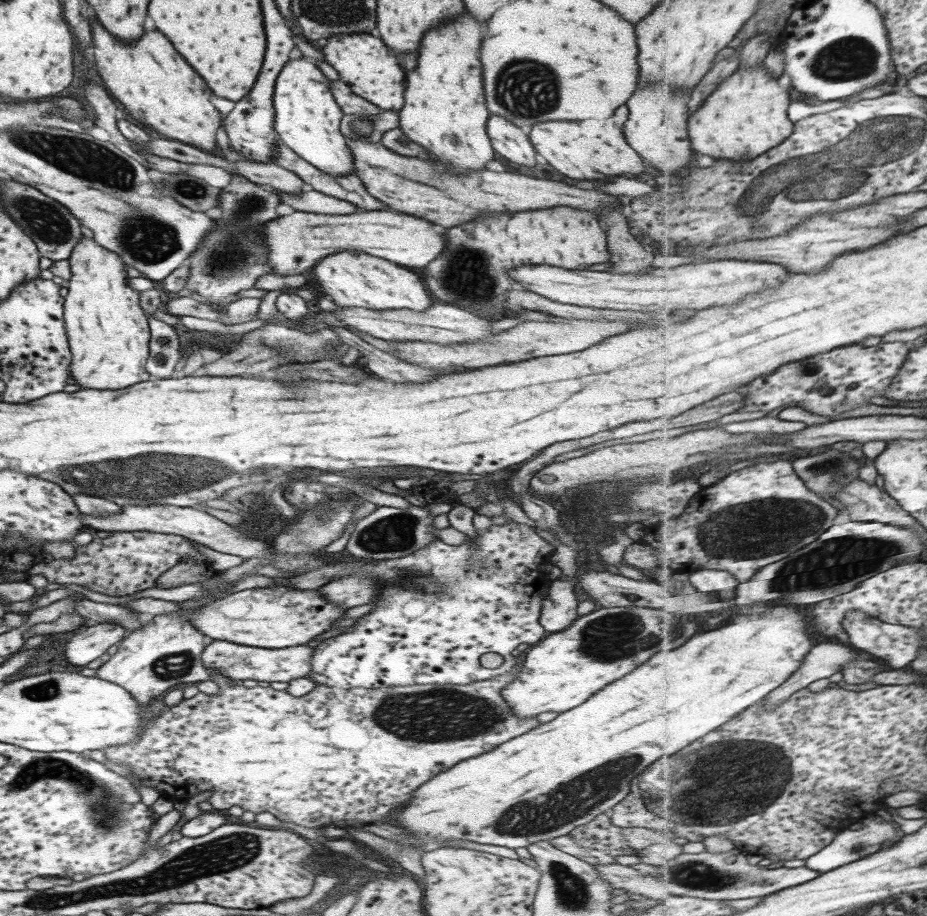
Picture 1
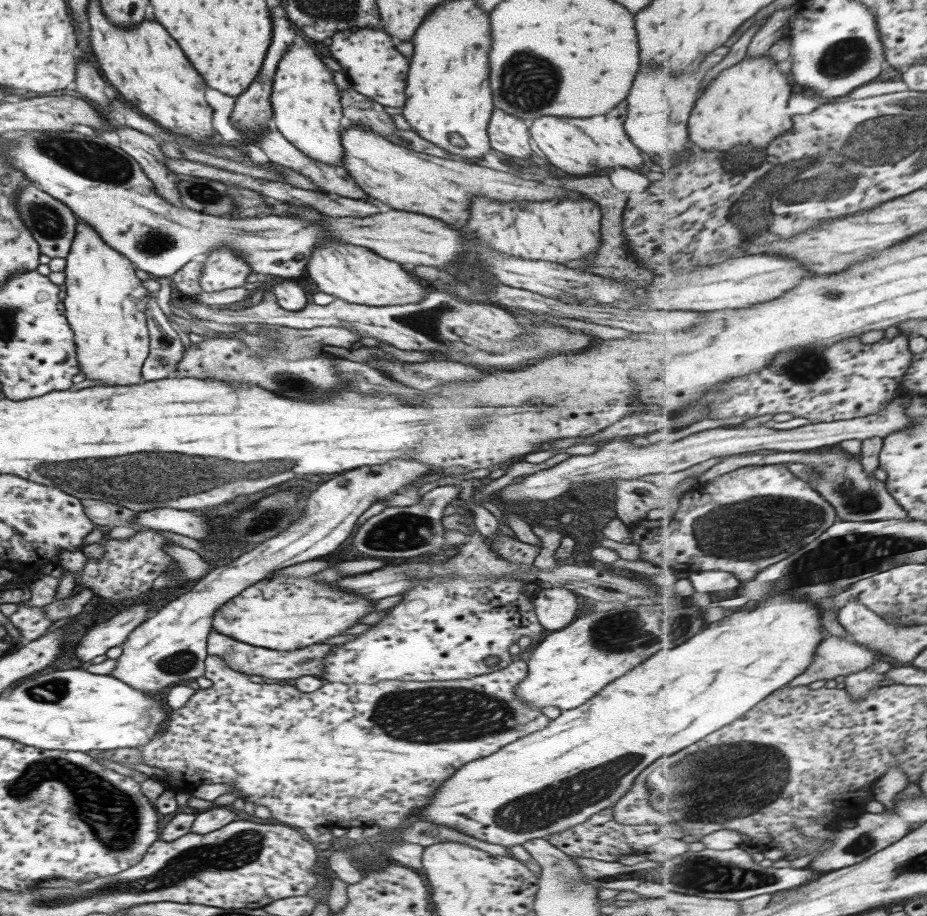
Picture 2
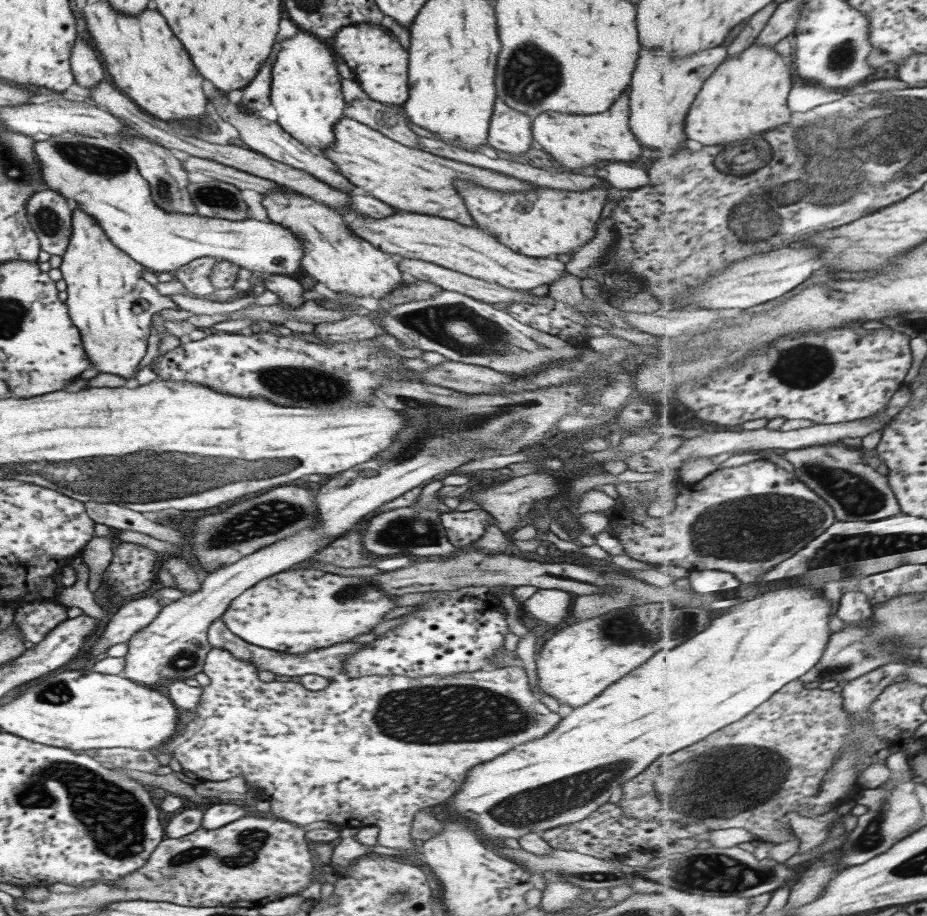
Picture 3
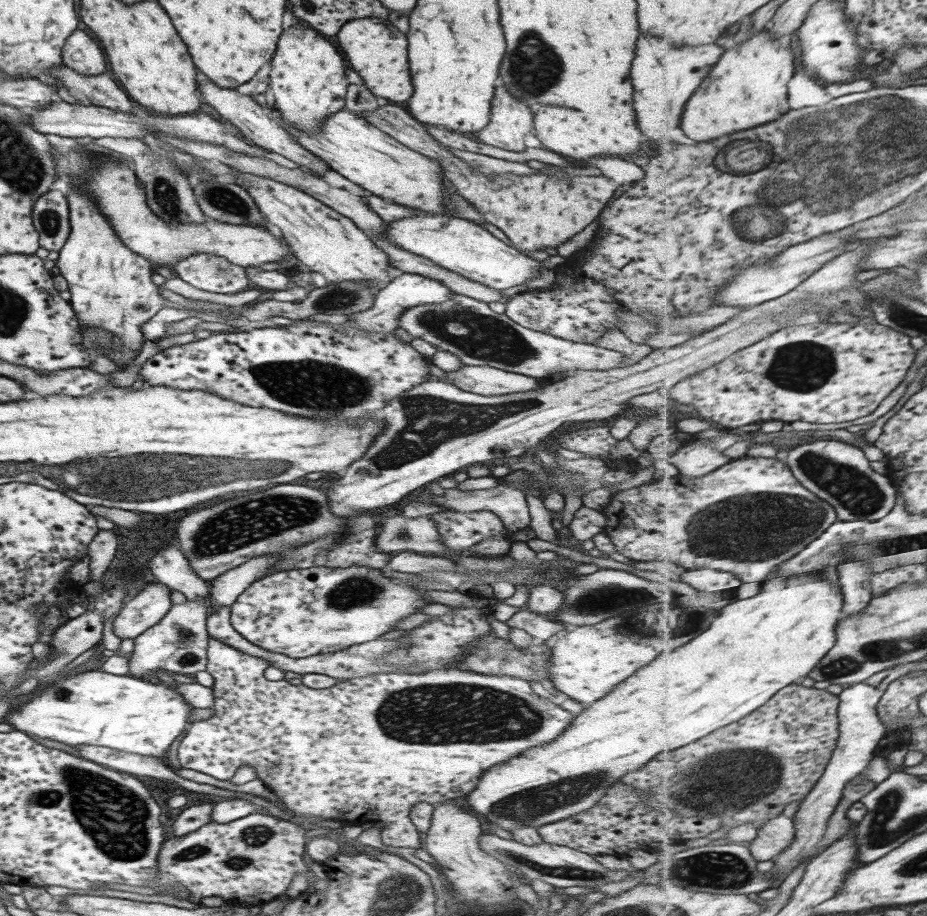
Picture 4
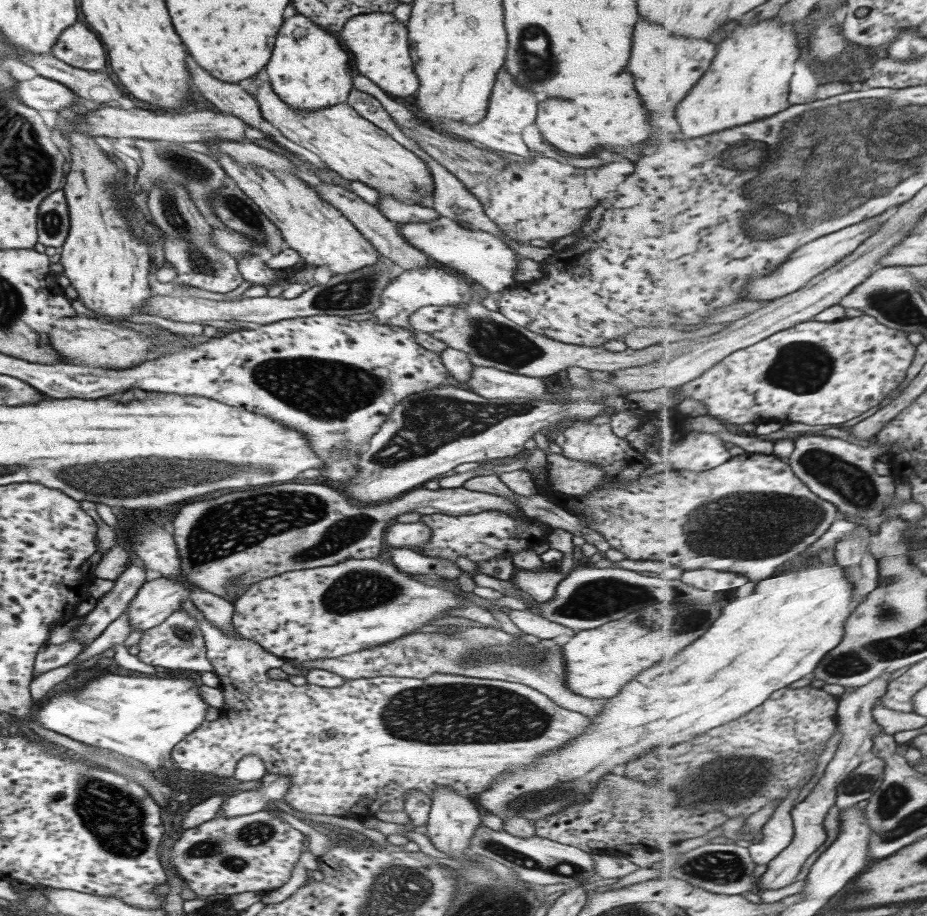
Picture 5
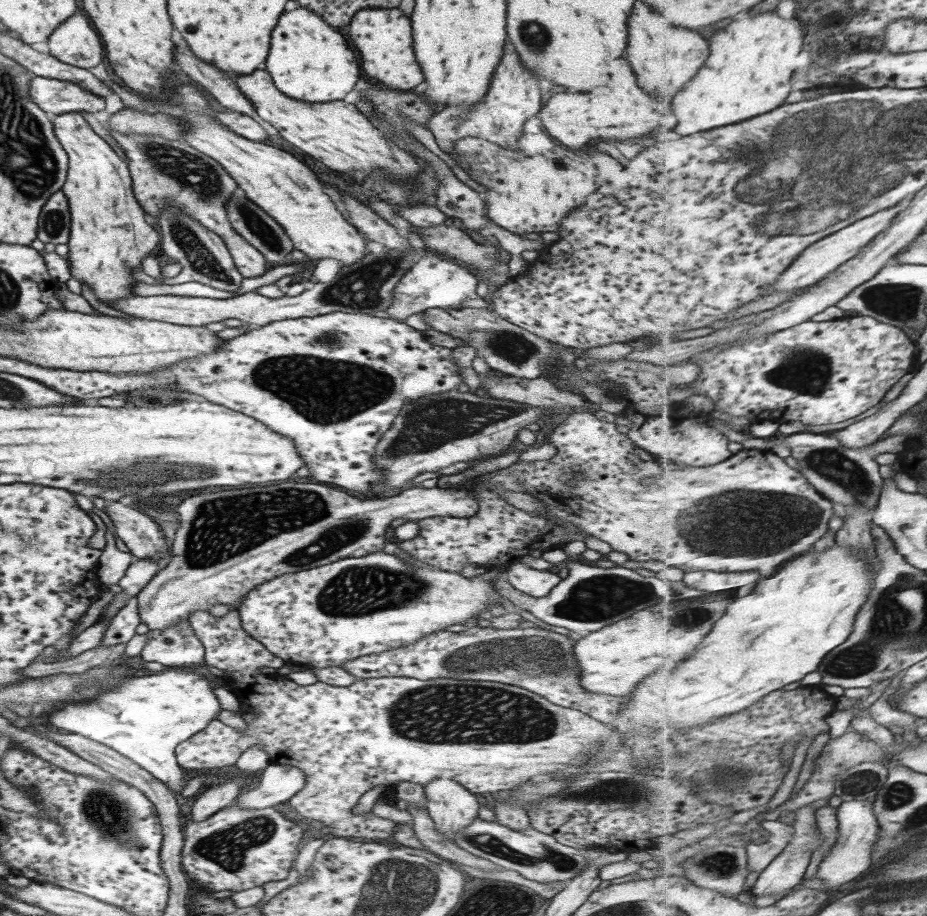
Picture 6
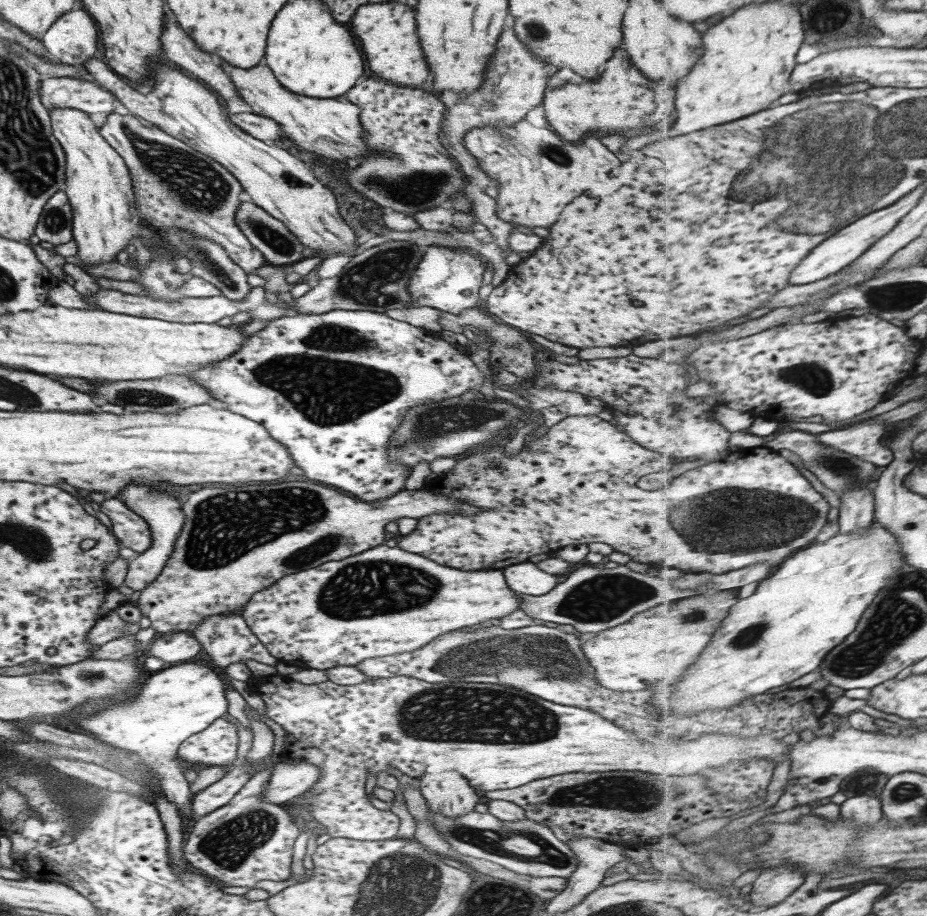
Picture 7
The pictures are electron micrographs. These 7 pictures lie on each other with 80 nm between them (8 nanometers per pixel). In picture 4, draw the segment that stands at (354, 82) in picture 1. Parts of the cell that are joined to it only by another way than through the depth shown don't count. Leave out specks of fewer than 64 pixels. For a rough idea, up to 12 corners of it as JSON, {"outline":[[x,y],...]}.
{"outline":[[387,19],[336,32],[349,66],[344,109],[373,112],[412,95],[406,35]]}

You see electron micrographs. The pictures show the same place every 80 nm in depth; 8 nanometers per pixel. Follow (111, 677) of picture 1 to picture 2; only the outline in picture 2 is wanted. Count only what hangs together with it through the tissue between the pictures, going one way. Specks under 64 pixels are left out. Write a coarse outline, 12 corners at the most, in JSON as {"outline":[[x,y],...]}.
{"outline":[[405,459],[323,482],[273,538],[161,602],[107,675],[145,696],[203,676],[222,604],[335,552],[376,500],[431,472]]}

